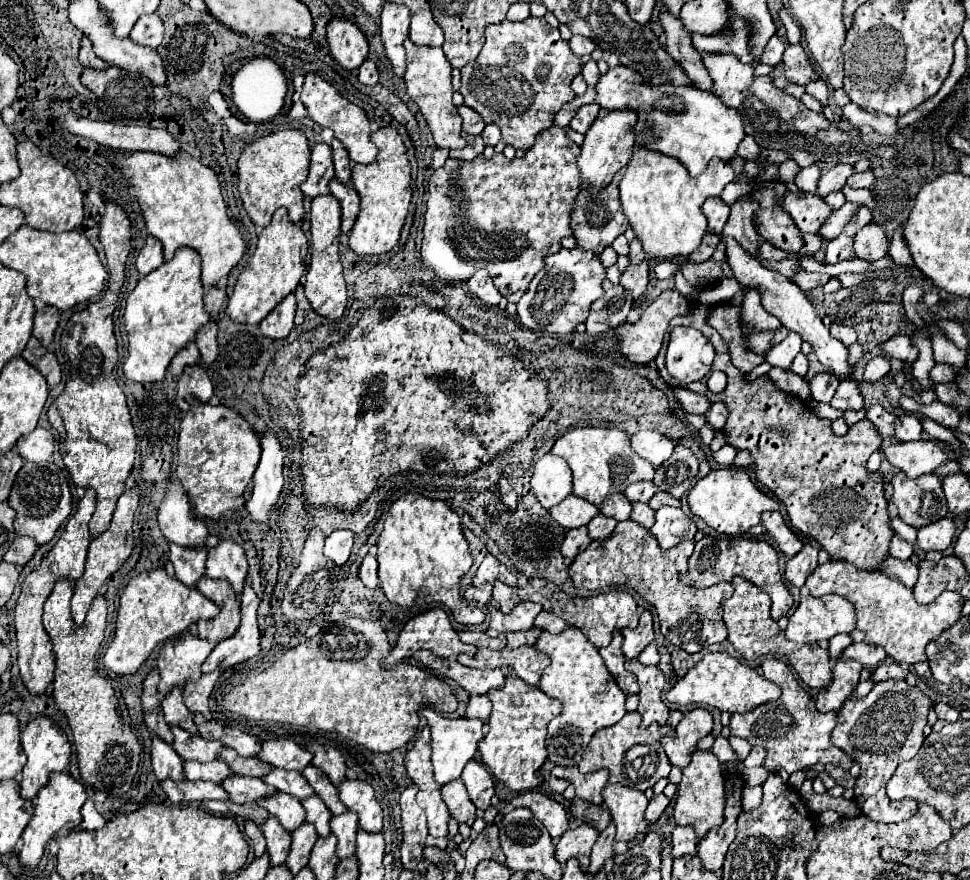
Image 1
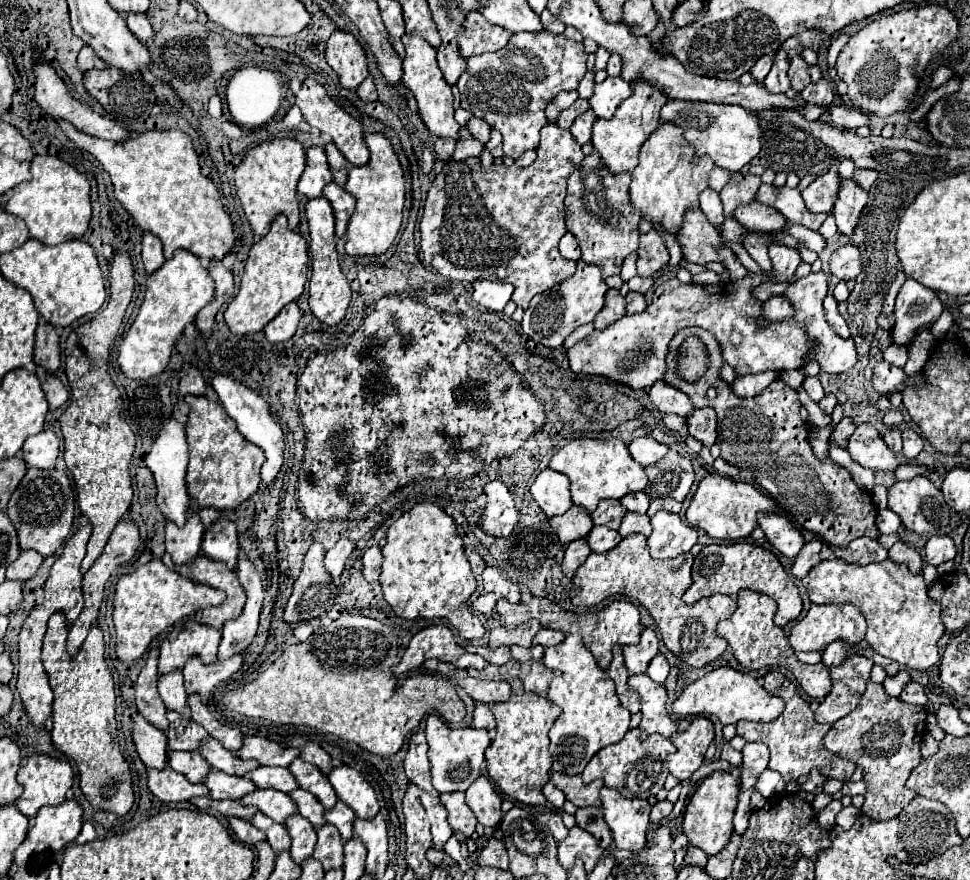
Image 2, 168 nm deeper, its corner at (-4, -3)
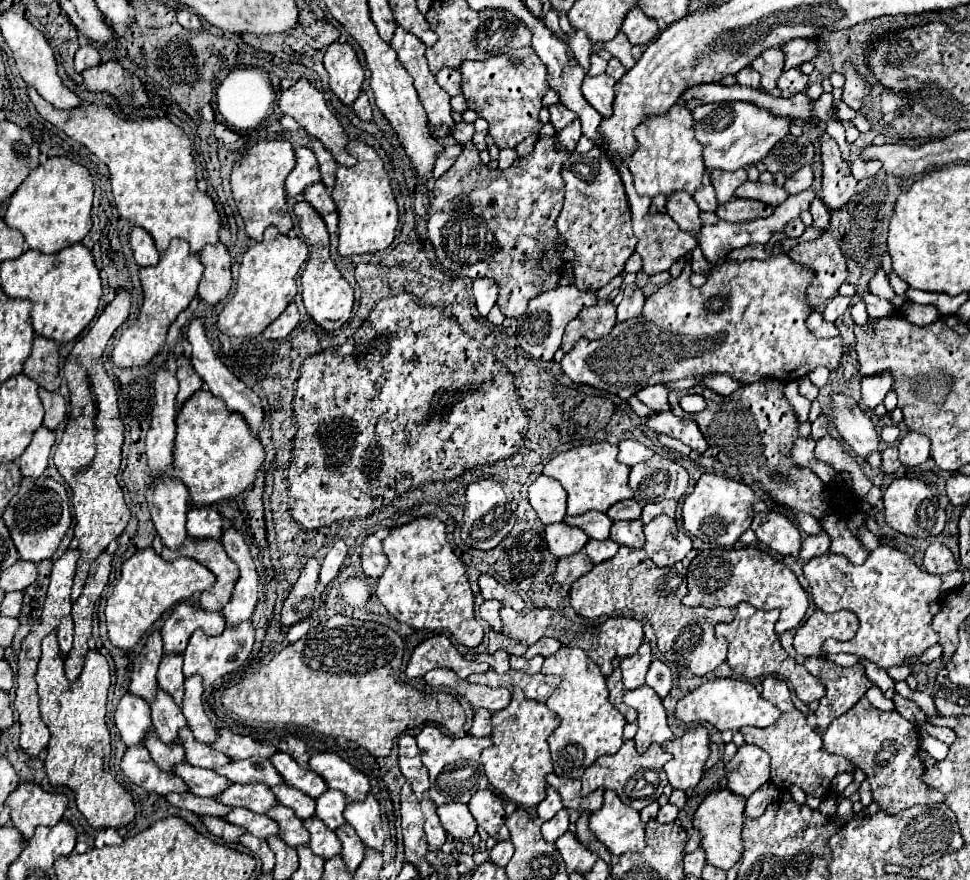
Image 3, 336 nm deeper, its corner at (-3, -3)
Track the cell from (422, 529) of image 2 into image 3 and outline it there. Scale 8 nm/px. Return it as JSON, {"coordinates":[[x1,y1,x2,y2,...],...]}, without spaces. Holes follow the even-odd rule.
{"coordinates":[[421,516,401,528,393,528,389,532,389,536,383,540,383,550,387,554,389,566,381,574,375,594,381,600,381,604,389,610,391,616,395,616,399,622,403,622,411,628,417,628,417,630,449,632,459,644,469,646,469,648,481,644,483,628,475,620,475,614,473,614,473,592,471,592,471,586,467,580,465,564,451,550,449,542,447,542,447,528,441,520]]}

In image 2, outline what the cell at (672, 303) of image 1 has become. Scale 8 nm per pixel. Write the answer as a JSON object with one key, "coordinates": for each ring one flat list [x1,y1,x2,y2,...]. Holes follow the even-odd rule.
{"coordinates":[[784,244,770,246,770,260,772,270,766,272,766,276,774,284,788,284,782,296,786,296,794,308,794,316,790,320,766,320,764,328,758,326,758,318,764,318,762,302,756,300,752,293,765,279,756,273,750,272,743,280,718,284,682,284,678,278,670,278,656,286,652,302,642,314,626,314,606,330,594,330,584,340,576,342,566,352,572,372,604,376,634,390,646,390,664,376,668,344,678,330,688,326,700,326,708,330,718,340,724,354,722,358,736,370,736,374,798,370,812,360,816,360,822,372,828,374,850,370,856,364,854,340,834,336,832,328,824,320,822,302,828,294,826,274,820,270,818,274,810,272,808,276,796,280,794,272,800,264,800,254]]}

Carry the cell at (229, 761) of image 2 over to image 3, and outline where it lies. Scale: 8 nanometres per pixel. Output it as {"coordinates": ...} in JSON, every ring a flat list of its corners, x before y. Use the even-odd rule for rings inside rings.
{"coordinates":[[183,728,181,730,181,738,179,738,185,746,185,758,191,766,199,766,199,768,211,768,211,770,217,770,225,764,231,762,231,758,227,758,225,754,213,750,211,746,207,744,201,744,195,740,193,732,189,728]]}

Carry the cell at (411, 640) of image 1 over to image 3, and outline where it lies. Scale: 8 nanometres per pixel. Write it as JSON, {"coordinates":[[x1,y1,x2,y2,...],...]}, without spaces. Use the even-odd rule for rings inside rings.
{"coordinates":[[439,634,423,640,411,654,407,670,403,672,403,680,421,678,433,668,449,668,459,678,467,678,473,672,487,672,489,664,485,662,469,662,463,654,451,644,449,636]]}

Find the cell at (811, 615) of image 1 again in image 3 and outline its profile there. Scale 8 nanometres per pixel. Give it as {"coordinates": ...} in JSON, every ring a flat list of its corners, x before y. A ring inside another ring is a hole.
{"coordinates":[[815,610,795,632,795,650,801,656,821,656,823,644,829,638,839,642,851,640,857,634,859,620,849,610,839,610,833,614,825,614]]}

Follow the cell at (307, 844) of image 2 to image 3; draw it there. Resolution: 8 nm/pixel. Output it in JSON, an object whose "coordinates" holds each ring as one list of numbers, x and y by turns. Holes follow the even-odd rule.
{"coordinates":[[273,806,267,812,269,818,273,818,279,824,279,838,287,842,287,846,291,848,299,848,299,846,307,846,309,844,309,832,303,826,303,822,287,808,287,806]]}

